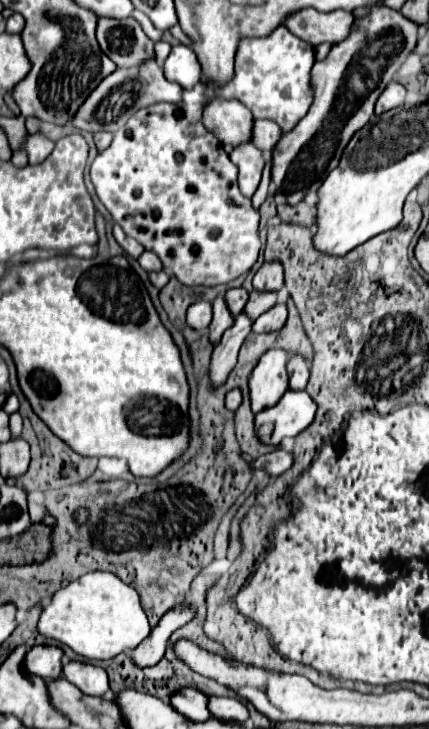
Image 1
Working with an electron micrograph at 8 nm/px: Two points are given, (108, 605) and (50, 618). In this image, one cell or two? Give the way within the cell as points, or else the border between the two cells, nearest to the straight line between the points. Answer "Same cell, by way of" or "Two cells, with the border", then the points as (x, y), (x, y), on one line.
Same cell, by way of (77, 607)

